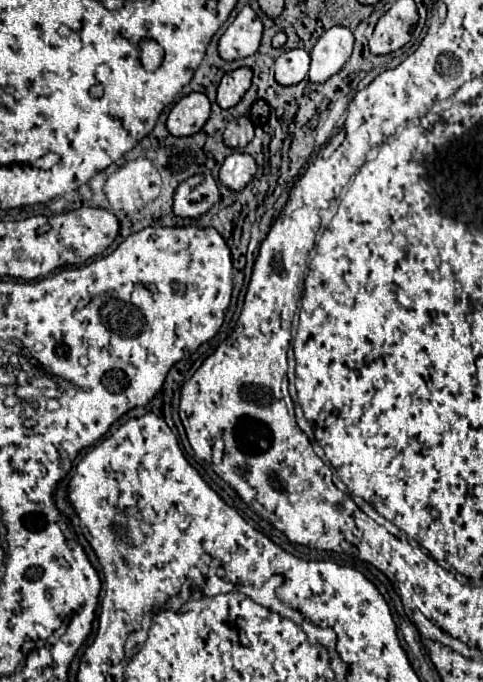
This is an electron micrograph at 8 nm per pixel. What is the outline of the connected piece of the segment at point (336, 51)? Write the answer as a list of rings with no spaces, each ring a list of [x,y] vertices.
[[[334,26],[326,30],[310,52],[312,58],[308,72],[310,80],[314,84],[320,84],[326,82],[336,72],[340,72],[340,68],[352,54],[352,46],[354,46],[354,36],[348,28]]]

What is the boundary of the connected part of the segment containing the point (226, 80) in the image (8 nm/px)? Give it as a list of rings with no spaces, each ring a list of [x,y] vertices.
[[[238,68],[234,72],[224,74],[218,86],[218,104],[220,108],[236,106],[252,82],[252,68]]]

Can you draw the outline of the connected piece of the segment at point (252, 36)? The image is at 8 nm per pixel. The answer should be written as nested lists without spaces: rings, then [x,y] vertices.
[[[244,6],[220,38],[218,52],[224,60],[238,60],[258,52],[262,22],[250,6]]]

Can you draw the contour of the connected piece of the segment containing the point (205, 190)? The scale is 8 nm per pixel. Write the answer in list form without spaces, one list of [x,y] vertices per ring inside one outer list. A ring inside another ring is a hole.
[[[204,174],[190,176],[178,186],[174,194],[174,214],[182,218],[196,218],[206,214],[220,199],[219,188],[214,179],[210,186],[210,176]]]

